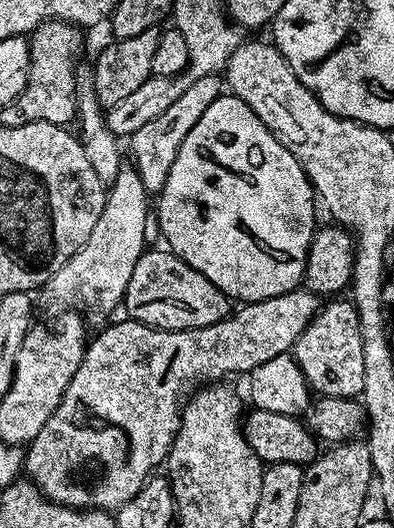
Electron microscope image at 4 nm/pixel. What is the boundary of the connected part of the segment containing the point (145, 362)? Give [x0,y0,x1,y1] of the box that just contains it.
[27,286,321,509]

